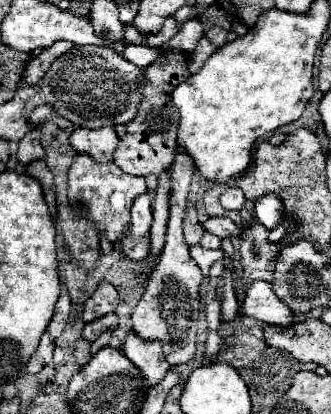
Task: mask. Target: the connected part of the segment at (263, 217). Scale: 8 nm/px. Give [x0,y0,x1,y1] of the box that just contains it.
[254,194,296,244]

